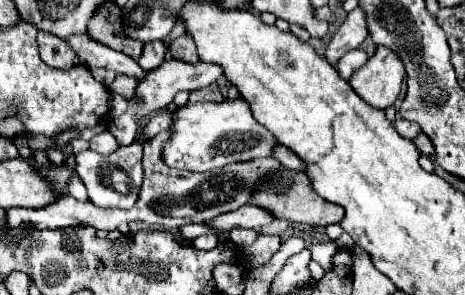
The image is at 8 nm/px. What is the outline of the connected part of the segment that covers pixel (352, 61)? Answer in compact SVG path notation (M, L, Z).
M353 49L353 51L345 53L345 55L339 59L337 71L339 71L339 75L341 75L343 79L349 81L351 75L353 75L355 71L359 71L365 63L367 63L367 53L361 51L361 49Z

